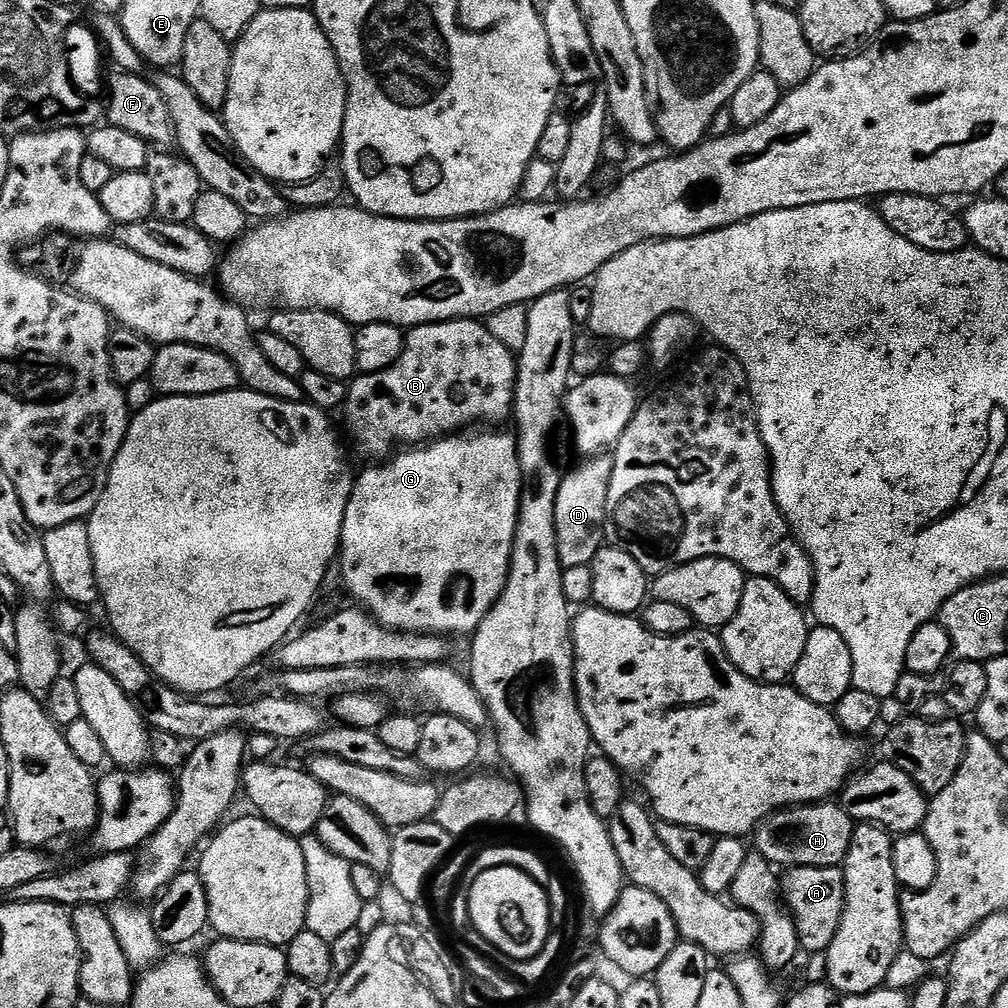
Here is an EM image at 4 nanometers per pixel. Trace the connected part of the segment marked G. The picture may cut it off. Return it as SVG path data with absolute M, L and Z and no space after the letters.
M461 430L419 446L405 447L400 450L404 452L397 451L395 455L383 462L373 463L376 464L373 468L368 468L361 476L357 475L355 477L352 493L346 506L344 521L342 522L338 568L340 564L340 576L344 579L349 594L357 600L353 601L386 628L393 628L396 632L419 632L421 634L435 634L445 638L453 638L452 636L468 638L475 632L476 627L482 622L482 618L486 618L488 611L495 606L504 589L505 582L508 580L512 542L518 524L518 514L520 513L522 477L520 463L516 457L516 437L511 431L476 431L480 430Z

